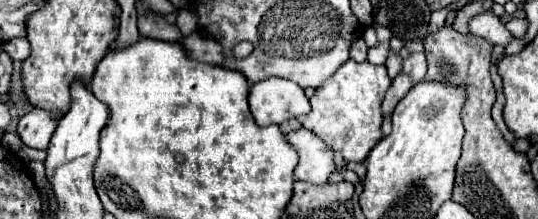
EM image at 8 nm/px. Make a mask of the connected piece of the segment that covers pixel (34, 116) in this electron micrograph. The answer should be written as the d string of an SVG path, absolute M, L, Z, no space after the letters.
M31 109L27 115L21 117L17 133L27 147L45 149L57 123L59 123L57 115L51 115L49 111L43 109Z

